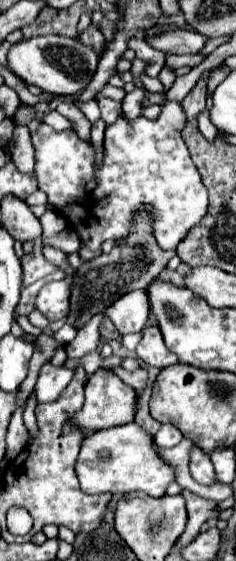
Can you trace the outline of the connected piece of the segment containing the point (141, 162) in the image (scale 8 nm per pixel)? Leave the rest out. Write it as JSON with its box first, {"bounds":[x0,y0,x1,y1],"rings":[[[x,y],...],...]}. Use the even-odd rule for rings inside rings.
{"bounds":[31,102,207,260],"rings":[[[179,102],[163,104],[157,120],[141,116],[127,122],[121,116],[105,130],[105,160],[101,170],[93,168],[93,146],[85,144],[73,130],[57,132],[43,122],[31,132],[39,188],[47,194],[57,212],[75,216],[75,208],[78,210],[76,216],[81,219],[71,216],[67,222],[81,236],[79,254],[85,260],[99,254],[101,242],[127,236],[132,231],[134,215],[140,209],[145,208],[152,214],[155,238],[163,250],[175,250],[183,236],[203,220],[207,212],[207,192],[181,138],[183,126],[185,114]]]}

